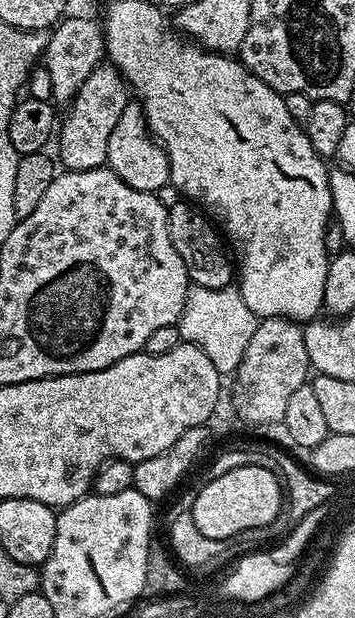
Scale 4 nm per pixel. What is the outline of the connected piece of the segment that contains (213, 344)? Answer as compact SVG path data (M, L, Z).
M230 284L221 290L208 290L207 287L193 285L176 326L184 344L203 350L222 375L233 375L247 351L247 343L251 343L251 335L255 335L258 320L251 307L243 303L240 288Z

